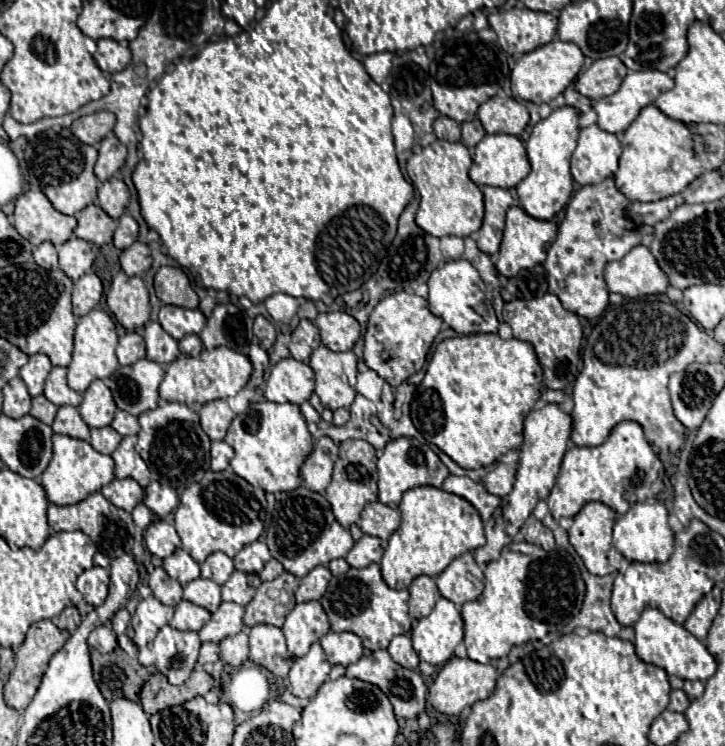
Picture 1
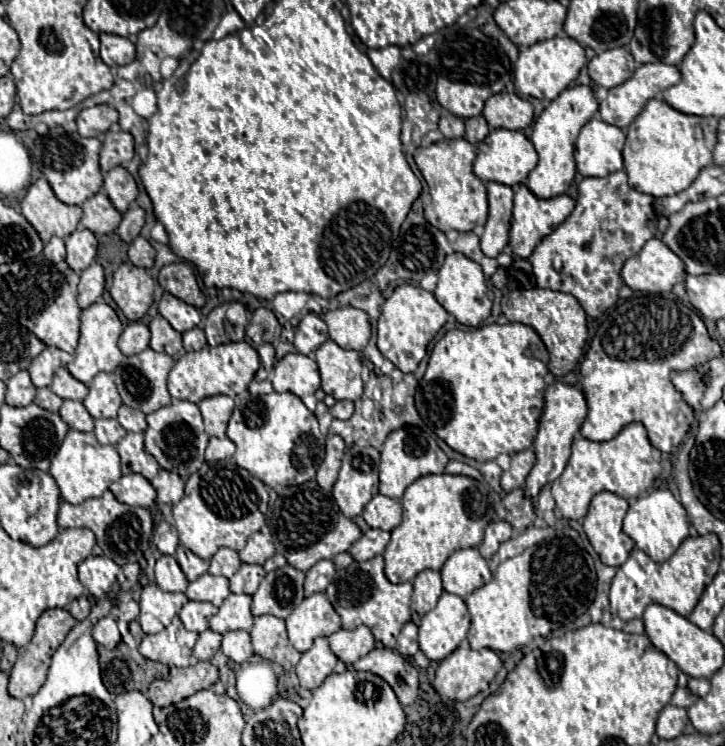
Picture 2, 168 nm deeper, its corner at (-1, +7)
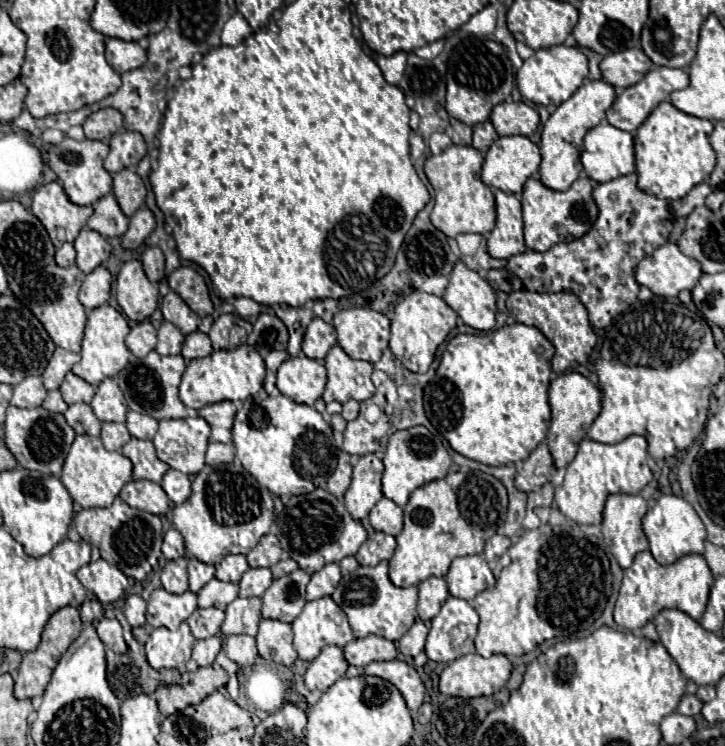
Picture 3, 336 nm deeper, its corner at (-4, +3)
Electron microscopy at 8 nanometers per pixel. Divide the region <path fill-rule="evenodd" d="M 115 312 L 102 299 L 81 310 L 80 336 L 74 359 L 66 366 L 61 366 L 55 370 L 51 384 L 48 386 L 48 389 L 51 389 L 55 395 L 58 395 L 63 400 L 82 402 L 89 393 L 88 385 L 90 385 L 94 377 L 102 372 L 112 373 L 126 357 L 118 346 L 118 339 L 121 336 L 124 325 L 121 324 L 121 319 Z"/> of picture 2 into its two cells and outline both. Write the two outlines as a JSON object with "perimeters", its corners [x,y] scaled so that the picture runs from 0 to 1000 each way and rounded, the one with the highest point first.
{"perimeters":[[[[138,401],[126,410],[112,416],[110,421],[110,450],[103,469],[102,481],[94,487],[95,500],[116,516],[124,516],[134,501],[154,497],[164,491],[172,476],[164,469],[163,454],[171,441],[167,428],[143,402]]],[[[84,491],[76,496],[66,521],[70,521],[76,529],[80,529],[87,536],[112,539],[123,527],[121,517],[103,508],[103,505],[95,500],[92,491]]]]}

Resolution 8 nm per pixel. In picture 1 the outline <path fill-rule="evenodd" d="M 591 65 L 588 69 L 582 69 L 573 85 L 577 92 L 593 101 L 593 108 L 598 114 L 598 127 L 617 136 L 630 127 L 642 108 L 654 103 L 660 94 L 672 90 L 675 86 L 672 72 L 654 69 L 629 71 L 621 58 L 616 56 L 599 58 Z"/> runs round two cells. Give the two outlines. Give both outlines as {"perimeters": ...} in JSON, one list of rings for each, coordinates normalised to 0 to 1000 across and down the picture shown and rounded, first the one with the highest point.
{"perimeters":[[[[850,75],[826,78],[815,87],[811,92],[803,92],[790,110],[794,122],[814,131],[815,135],[851,123],[868,95],[857,78]]],[[[902,92],[866,95],[851,123],[846,123],[843,129],[818,135],[818,145],[822,153],[825,153],[825,170],[828,170],[829,174],[834,174],[834,177],[854,182],[869,170],[869,166],[877,160],[886,145],[902,138],[910,126],[927,121],[930,115],[931,110],[927,97],[919,98]]]]}

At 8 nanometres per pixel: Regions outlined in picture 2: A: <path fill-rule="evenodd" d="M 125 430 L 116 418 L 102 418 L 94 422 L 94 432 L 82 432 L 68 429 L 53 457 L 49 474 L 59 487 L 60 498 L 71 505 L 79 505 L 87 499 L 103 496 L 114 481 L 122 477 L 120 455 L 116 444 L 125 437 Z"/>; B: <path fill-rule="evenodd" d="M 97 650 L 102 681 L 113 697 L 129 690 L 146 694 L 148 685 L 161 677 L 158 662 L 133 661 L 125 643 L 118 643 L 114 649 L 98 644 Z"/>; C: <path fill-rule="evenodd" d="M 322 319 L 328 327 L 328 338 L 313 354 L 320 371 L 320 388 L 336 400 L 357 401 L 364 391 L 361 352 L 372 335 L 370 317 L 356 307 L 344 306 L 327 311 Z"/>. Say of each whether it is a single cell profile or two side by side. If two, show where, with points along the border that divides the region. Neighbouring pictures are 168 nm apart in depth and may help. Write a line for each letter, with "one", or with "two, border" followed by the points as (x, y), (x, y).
A: two, border (94, 432), (95, 437), (102, 444), (112, 444), (115, 446)
B: one
C: two, border (328, 338), (344, 348), (352, 348), (360, 353)

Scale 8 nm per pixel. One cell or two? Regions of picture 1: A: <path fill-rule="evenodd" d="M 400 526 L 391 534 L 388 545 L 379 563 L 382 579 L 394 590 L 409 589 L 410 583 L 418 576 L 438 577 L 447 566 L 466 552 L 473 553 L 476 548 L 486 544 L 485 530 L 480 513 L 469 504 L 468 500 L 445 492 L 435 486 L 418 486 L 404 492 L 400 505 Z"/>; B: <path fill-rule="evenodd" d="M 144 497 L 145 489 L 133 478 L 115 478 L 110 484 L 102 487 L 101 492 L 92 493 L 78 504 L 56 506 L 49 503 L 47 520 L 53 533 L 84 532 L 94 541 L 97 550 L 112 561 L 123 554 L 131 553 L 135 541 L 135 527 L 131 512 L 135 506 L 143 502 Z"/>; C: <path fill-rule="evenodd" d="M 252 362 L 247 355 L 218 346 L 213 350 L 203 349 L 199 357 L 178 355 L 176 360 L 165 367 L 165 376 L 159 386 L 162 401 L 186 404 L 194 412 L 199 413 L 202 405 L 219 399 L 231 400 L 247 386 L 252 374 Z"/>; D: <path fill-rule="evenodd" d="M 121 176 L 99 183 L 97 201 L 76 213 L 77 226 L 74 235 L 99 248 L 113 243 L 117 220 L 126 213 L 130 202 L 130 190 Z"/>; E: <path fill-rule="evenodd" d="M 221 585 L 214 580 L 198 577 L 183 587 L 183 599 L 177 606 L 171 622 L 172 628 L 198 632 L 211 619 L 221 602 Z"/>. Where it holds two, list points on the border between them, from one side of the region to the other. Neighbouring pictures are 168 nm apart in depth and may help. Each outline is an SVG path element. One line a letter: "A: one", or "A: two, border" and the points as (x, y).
A: one
B: two, border (101, 492), (117, 507), (130, 512)
C: one
D: two, border (95, 202), (106, 212), (116, 221)
E: two, border (183, 599), (201, 605), (210, 613)

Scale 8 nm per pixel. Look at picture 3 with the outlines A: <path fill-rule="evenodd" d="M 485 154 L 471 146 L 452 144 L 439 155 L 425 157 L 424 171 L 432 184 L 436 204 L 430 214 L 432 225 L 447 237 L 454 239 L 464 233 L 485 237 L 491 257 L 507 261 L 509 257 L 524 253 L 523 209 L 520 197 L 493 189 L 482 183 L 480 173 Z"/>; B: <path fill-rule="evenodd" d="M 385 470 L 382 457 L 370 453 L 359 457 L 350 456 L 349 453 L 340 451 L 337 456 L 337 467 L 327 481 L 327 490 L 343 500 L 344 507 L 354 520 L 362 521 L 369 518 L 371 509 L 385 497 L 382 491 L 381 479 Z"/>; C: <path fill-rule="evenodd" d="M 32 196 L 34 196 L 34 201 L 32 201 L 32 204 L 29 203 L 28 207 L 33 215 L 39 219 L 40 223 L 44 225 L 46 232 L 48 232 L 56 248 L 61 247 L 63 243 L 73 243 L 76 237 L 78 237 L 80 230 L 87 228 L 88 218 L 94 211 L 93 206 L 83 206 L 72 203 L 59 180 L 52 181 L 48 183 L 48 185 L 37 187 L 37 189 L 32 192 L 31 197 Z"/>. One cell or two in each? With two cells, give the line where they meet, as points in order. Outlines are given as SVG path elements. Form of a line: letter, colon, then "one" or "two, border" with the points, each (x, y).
A: two, border (493, 189), (495, 222), (486, 237)
B: two, border (354, 458), (351, 480), (345, 490), (343, 499)
C: one

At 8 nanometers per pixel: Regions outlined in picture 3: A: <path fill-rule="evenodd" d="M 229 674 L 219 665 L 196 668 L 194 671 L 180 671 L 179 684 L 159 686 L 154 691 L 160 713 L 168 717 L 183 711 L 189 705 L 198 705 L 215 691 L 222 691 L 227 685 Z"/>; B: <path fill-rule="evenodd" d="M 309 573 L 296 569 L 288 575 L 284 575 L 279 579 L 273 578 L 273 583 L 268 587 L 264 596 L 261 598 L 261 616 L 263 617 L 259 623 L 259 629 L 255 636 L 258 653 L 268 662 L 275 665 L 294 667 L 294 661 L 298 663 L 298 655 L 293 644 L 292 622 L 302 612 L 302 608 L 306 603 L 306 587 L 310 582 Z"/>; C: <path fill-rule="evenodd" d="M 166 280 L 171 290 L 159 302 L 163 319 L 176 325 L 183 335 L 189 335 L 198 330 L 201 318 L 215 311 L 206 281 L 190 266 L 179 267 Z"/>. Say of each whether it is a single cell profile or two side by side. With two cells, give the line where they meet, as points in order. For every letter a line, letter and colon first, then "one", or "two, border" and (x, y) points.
A: one
B: two, border (262, 618), (276, 618), (291, 623)
C: two, border (170, 290), (173, 290), (200, 318)

